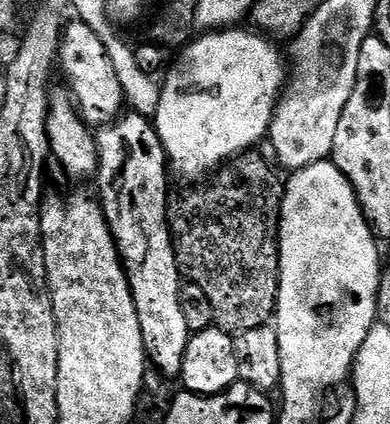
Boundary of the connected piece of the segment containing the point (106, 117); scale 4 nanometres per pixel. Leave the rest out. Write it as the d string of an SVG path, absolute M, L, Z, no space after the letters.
M72 20L67 23L60 44L59 61L64 61L68 74L72 77L70 94L80 111L80 117L96 128L103 128L116 121L126 110L124 89L118 80L114 64L106 52L106 44L85 22Z

